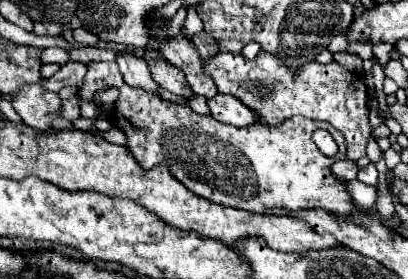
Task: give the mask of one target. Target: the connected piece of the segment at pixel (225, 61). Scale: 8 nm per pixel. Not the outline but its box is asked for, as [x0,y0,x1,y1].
[202,50,370,160]

